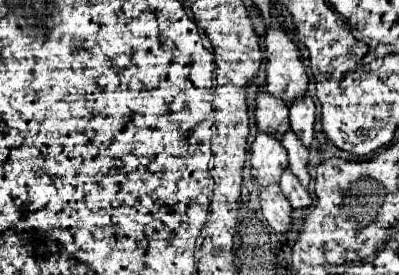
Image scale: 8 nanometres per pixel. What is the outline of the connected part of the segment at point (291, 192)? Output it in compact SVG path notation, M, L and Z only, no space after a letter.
M284 168L282 176L280 176L280 188L284 192L284 196L290 200L292 208L304 208L312 204L312 196L308 194L308 188L300 184L300 180L296 180L296 176L290 172L290 168Z

